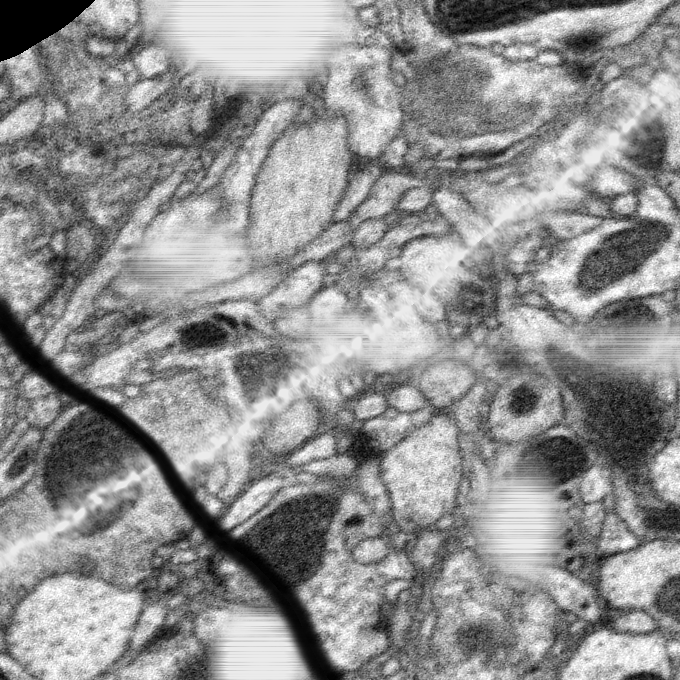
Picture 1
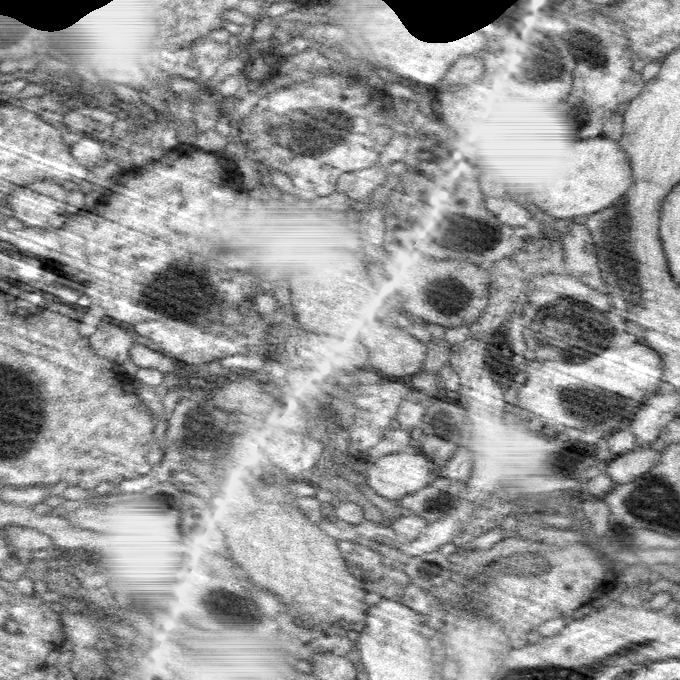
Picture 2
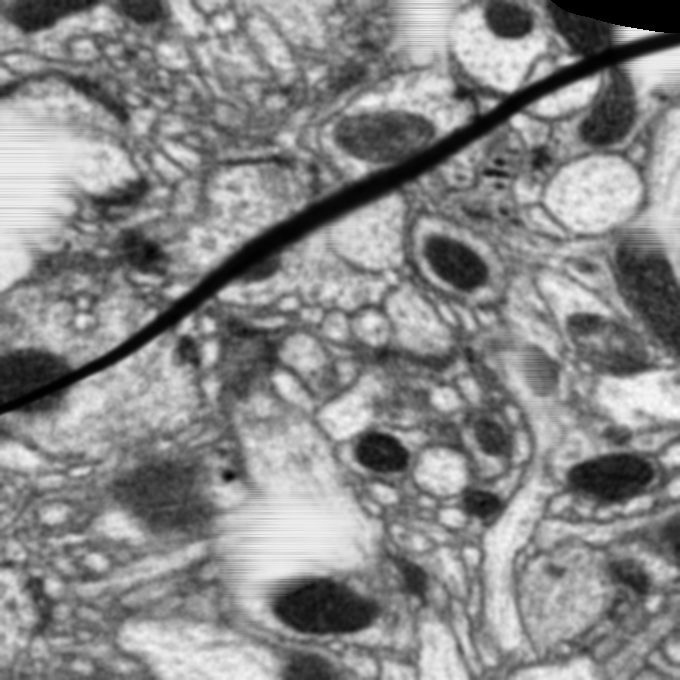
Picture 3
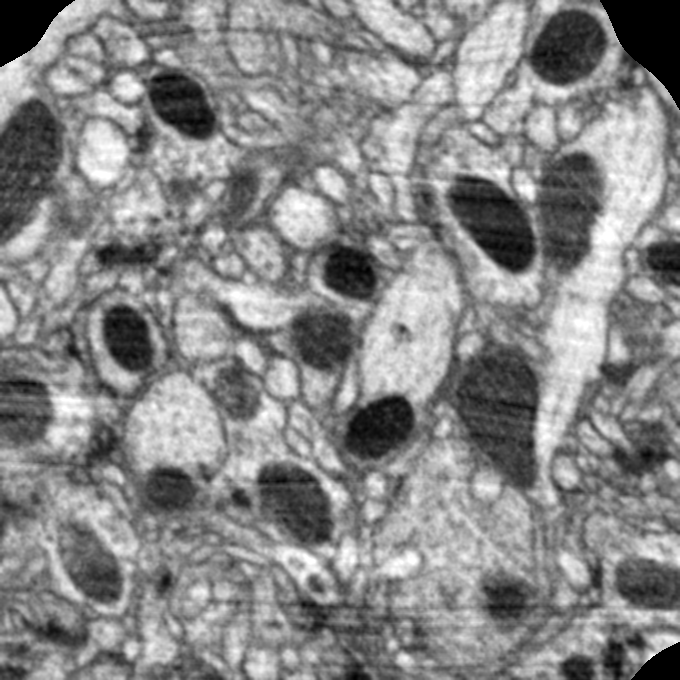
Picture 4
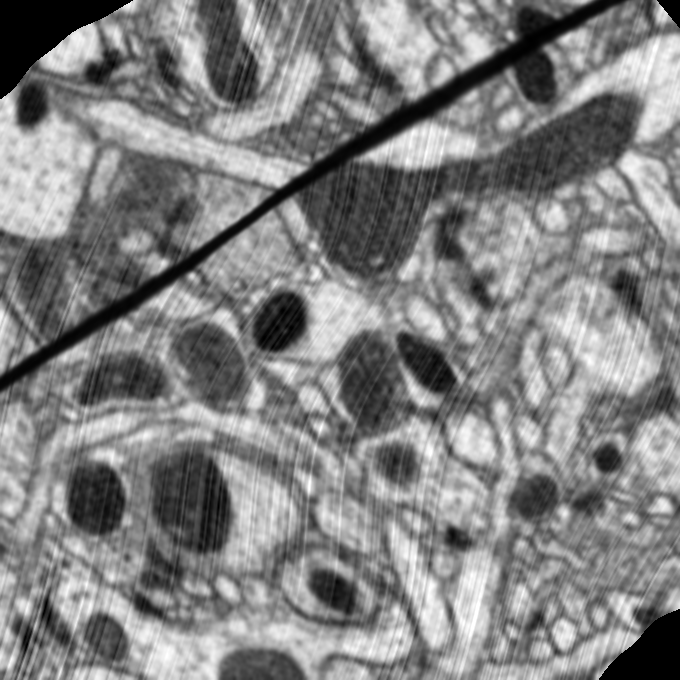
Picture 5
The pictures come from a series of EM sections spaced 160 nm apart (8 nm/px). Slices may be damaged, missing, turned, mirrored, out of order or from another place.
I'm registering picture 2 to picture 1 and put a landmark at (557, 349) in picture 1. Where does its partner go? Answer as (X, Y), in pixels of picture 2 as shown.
(506, 342)

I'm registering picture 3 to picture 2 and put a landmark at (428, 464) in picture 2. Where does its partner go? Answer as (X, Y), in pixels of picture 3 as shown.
(474, 464)

